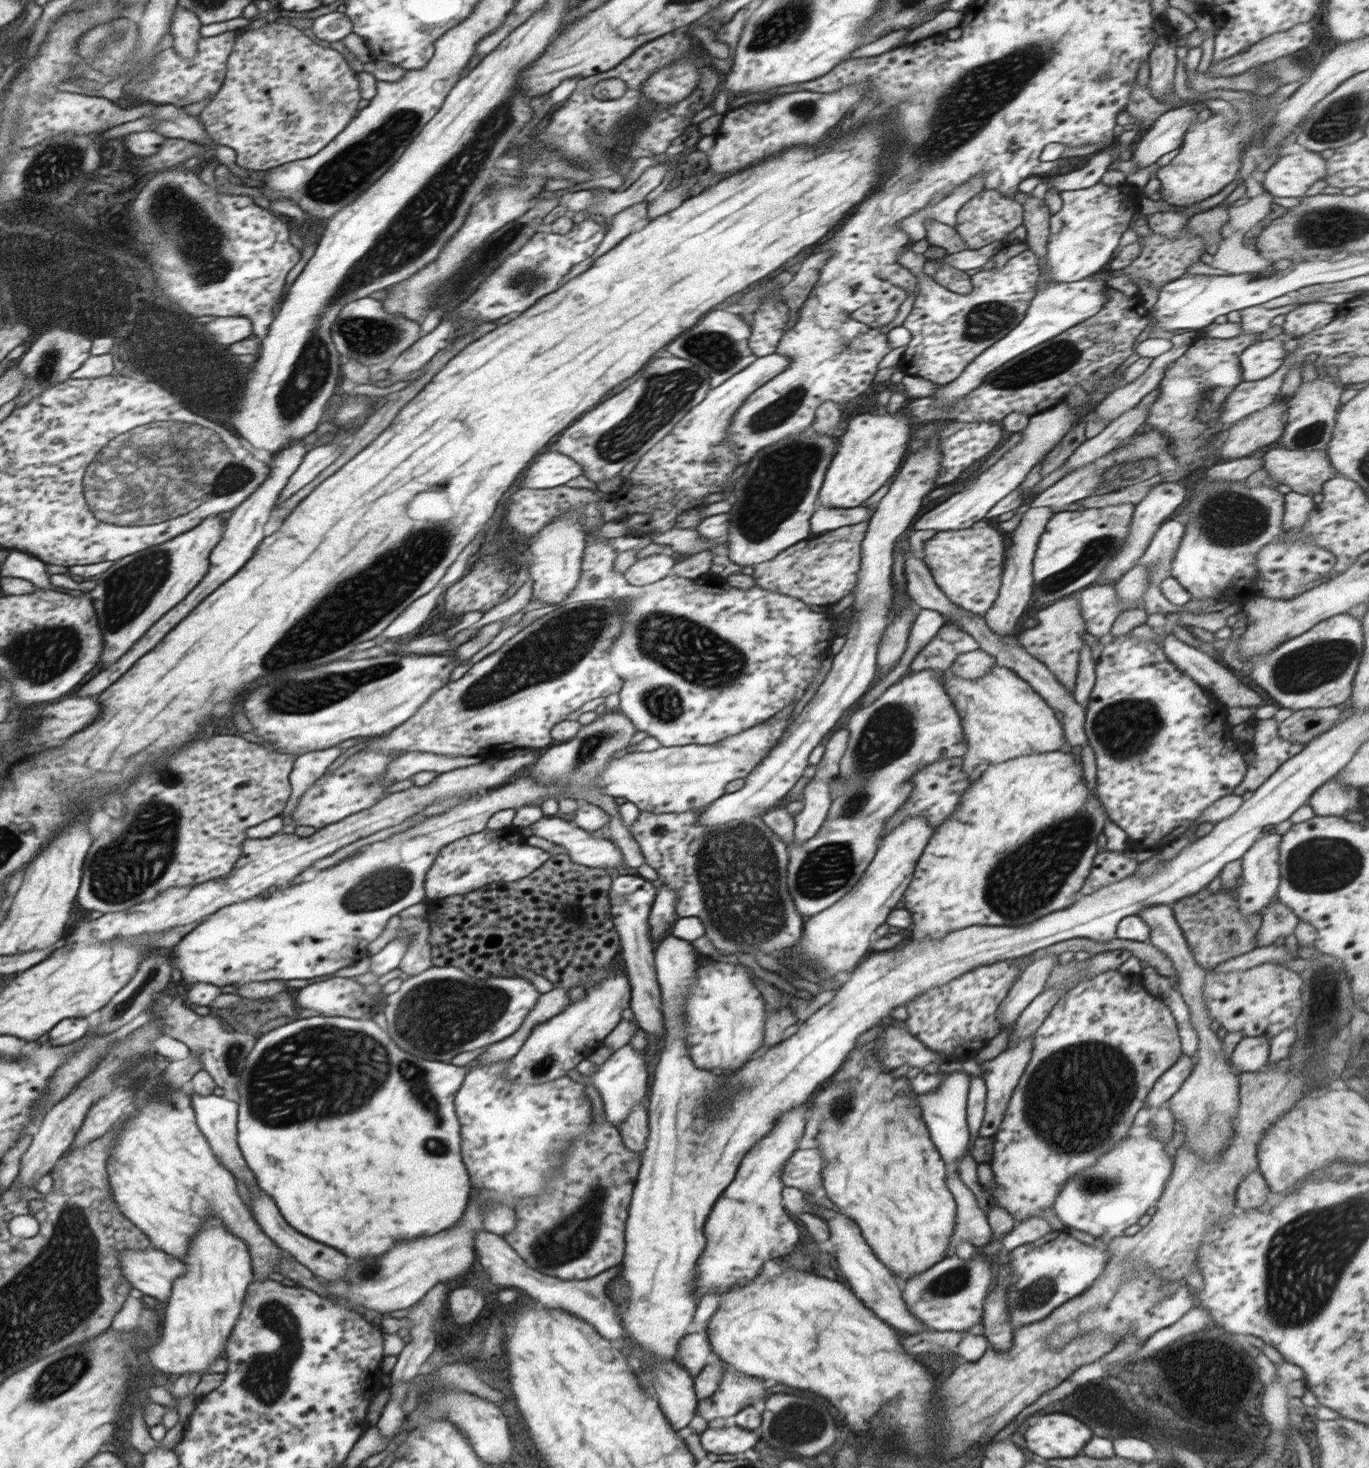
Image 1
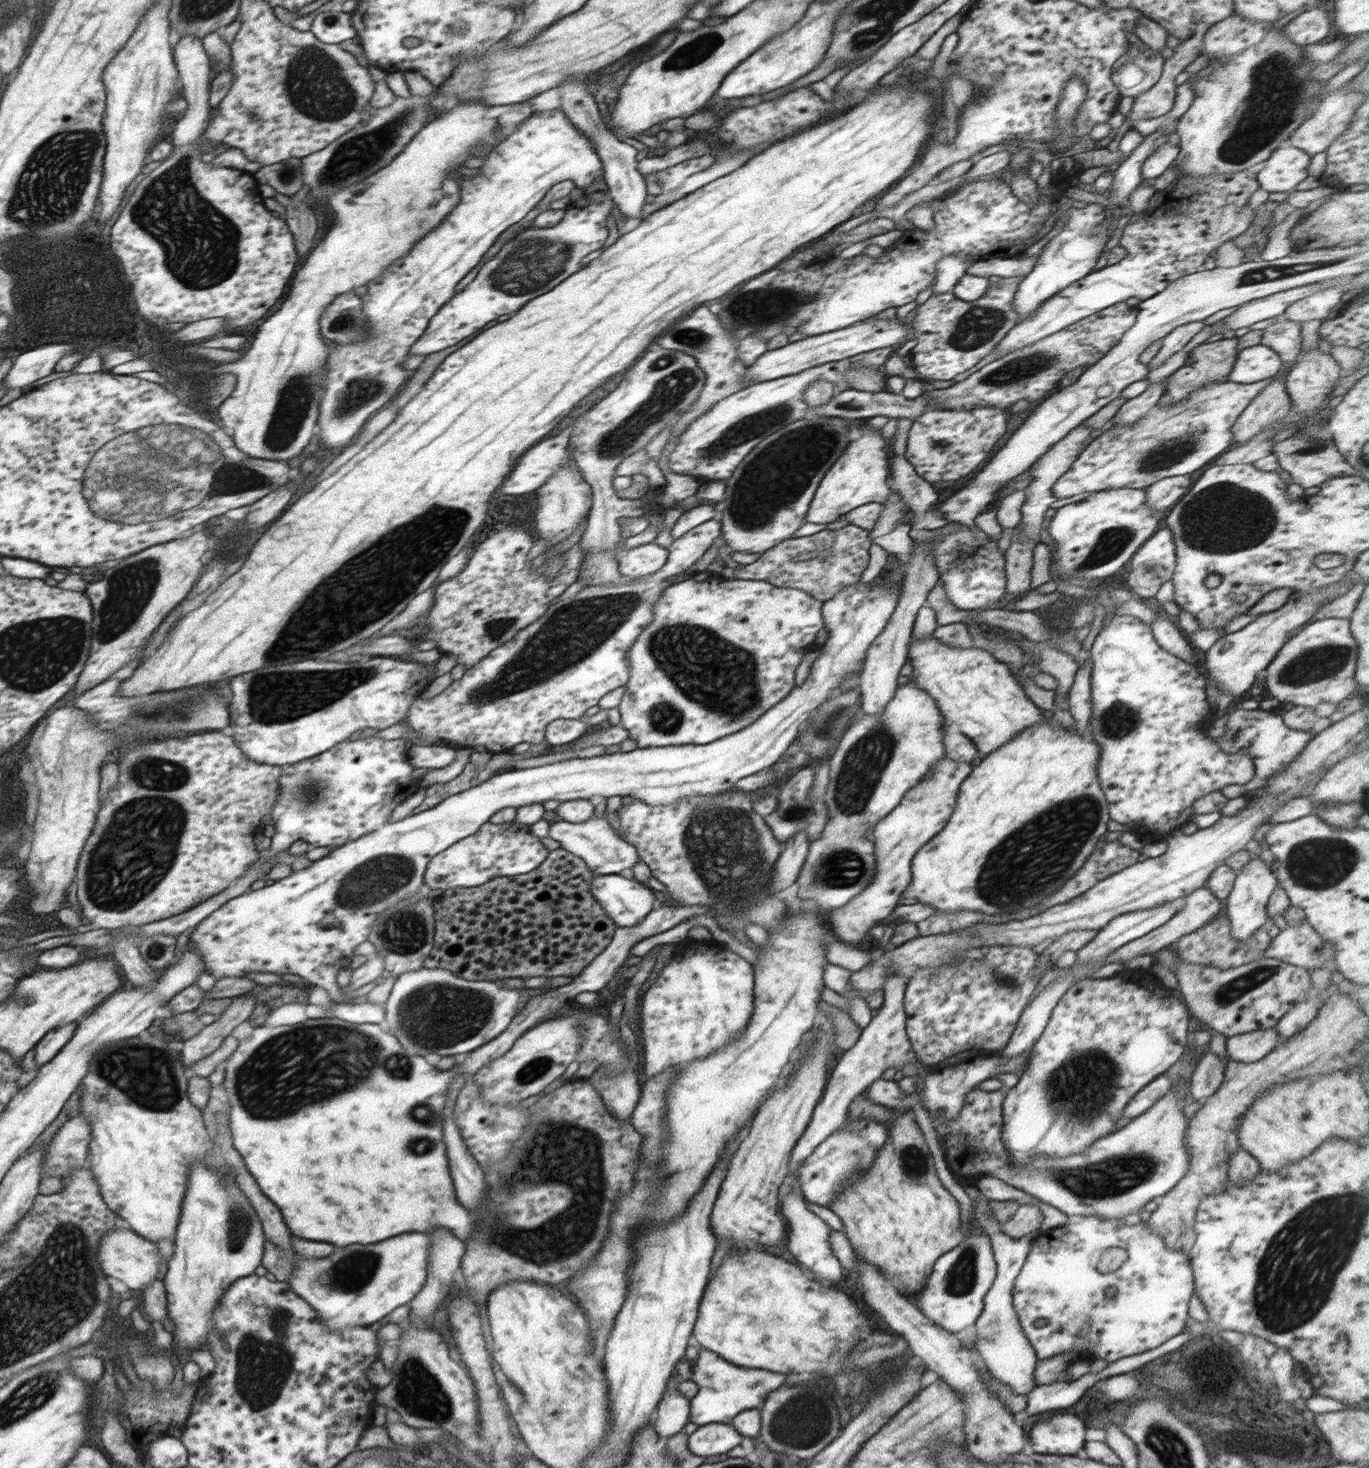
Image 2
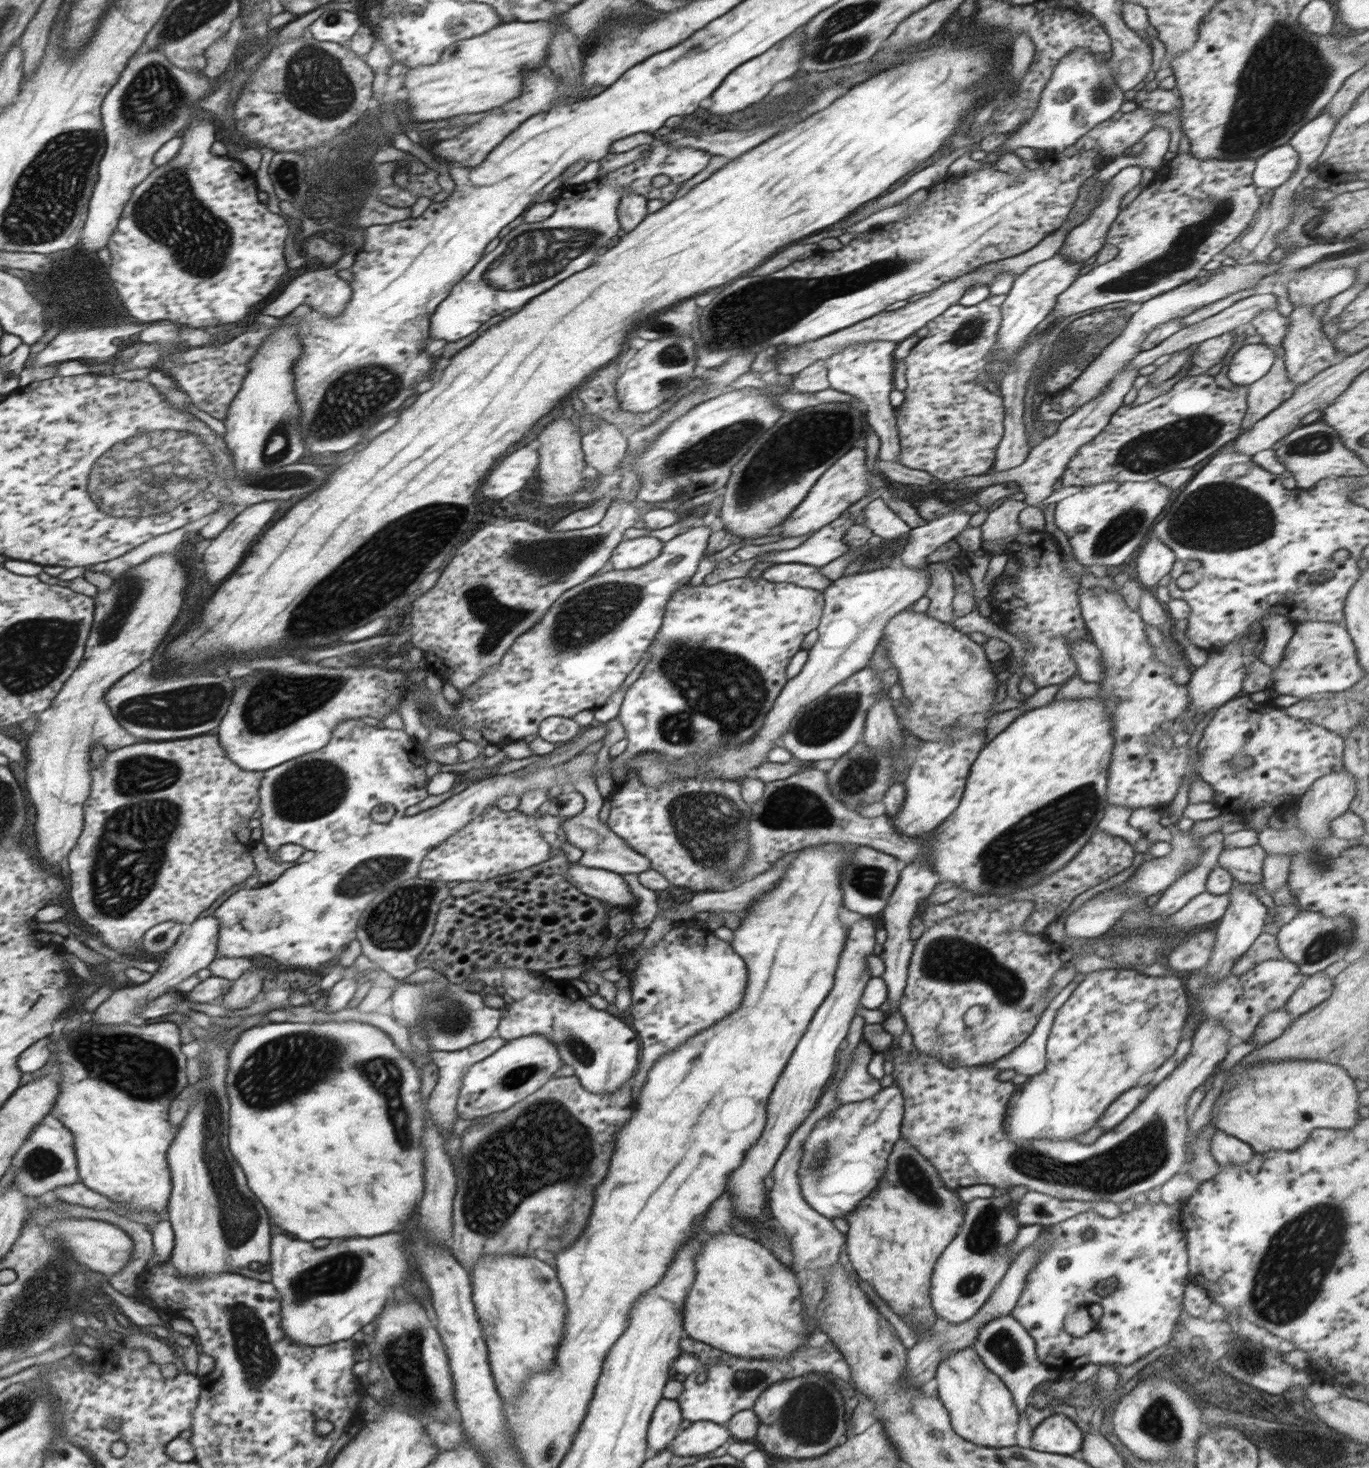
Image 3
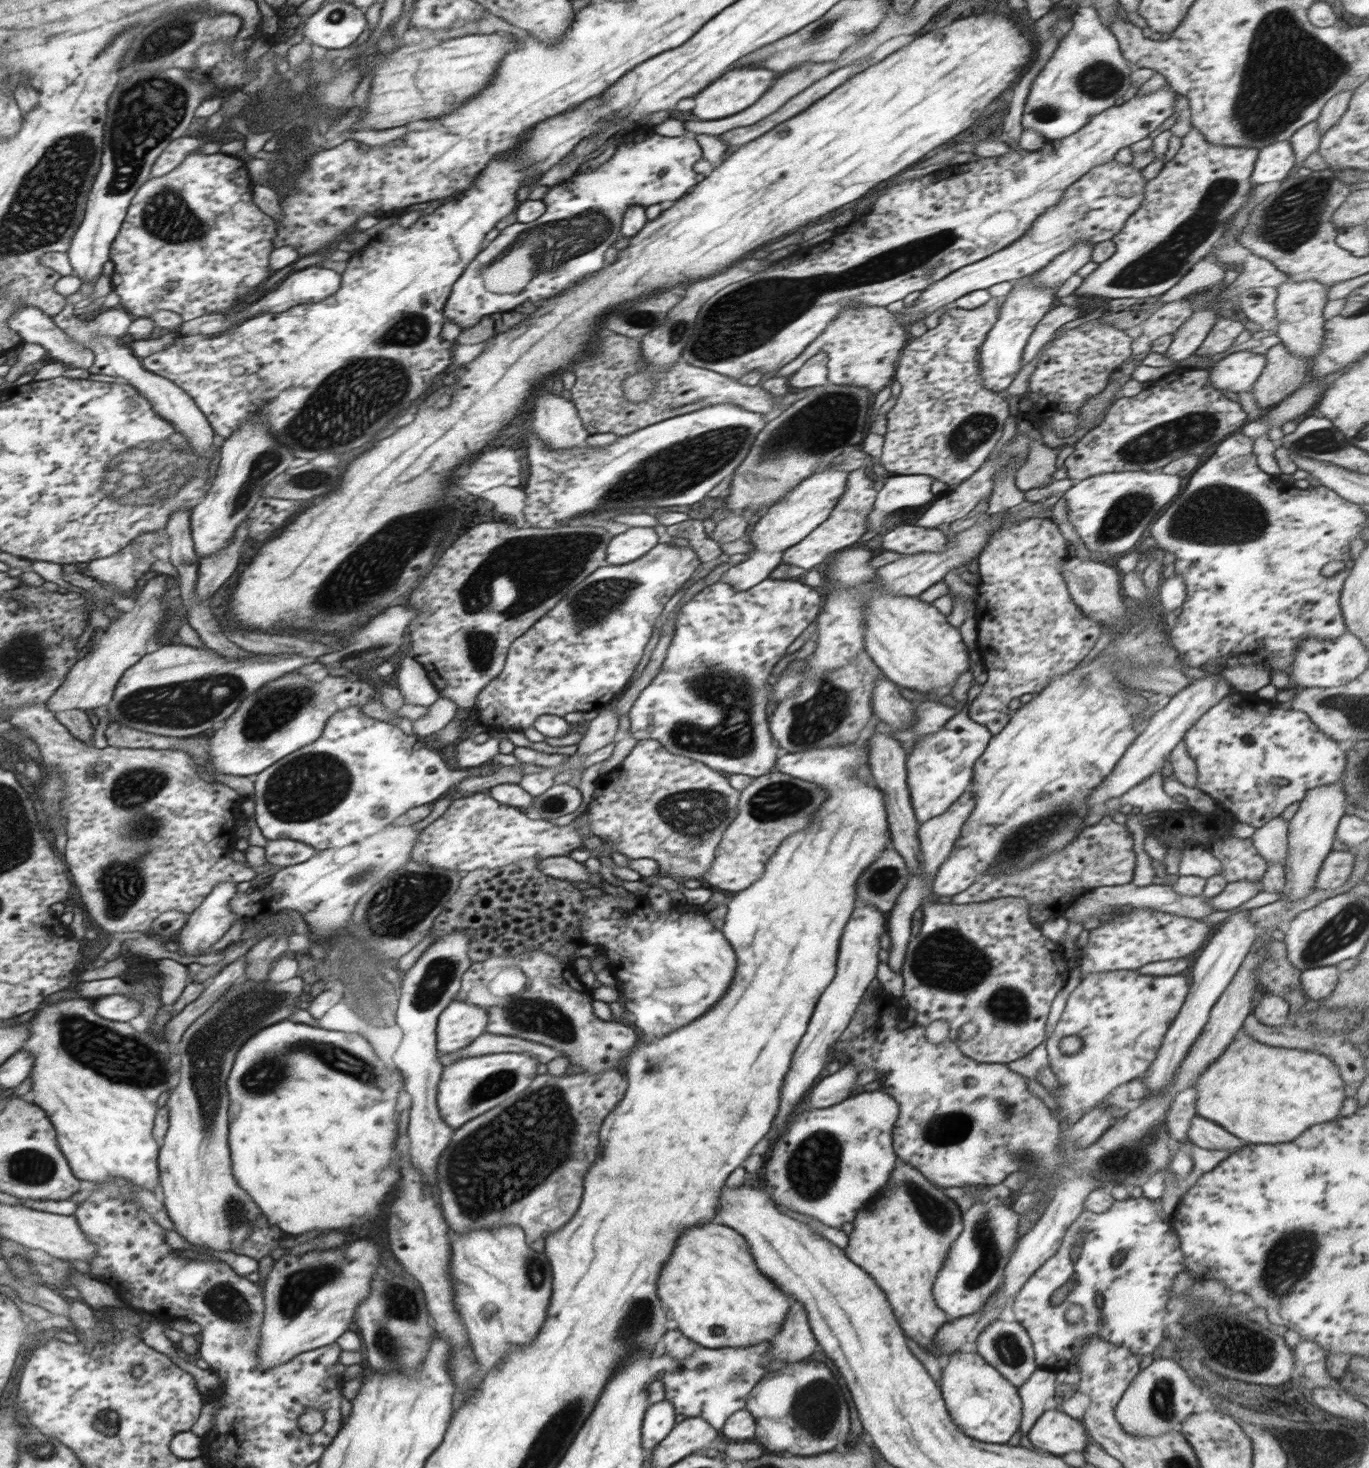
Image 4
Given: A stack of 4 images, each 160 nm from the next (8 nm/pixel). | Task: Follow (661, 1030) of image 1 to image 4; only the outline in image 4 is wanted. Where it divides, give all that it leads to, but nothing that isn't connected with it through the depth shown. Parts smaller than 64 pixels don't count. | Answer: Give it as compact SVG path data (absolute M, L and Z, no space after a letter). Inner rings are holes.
M569 855L539 858L539 870L547 876L570 882L590 882L592 886L603 882L599 873L588 874L587 867L586 863L576 862Z

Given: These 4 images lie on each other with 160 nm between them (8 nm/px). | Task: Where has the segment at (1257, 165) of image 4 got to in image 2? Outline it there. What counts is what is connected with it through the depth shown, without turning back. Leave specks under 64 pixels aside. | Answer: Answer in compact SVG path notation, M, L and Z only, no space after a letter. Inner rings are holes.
M1296 147L1277 148L1268 157L1268 160L1262 162L1263 167L1256 175L1260 188L1266 192L1290 192L1296 188L1302 180L1308 178L1308 165L1310 164L1311 156L1303 150Z

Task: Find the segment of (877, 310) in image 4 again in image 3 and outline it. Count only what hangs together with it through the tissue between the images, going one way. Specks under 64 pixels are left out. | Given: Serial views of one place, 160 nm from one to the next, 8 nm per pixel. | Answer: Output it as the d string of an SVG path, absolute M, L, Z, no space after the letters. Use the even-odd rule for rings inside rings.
M891 340L859 342L847 346L840 352L835 352L825 361L830 389L848 394L858 402L862 402L866 409L866 420L881 441L878 458L890 460L890 462L899 462L901 455L898 418L894 415L896 408L890 402L890 394L895 389L893 378L896 360L893 352L897 349L897 346L898 343Z

